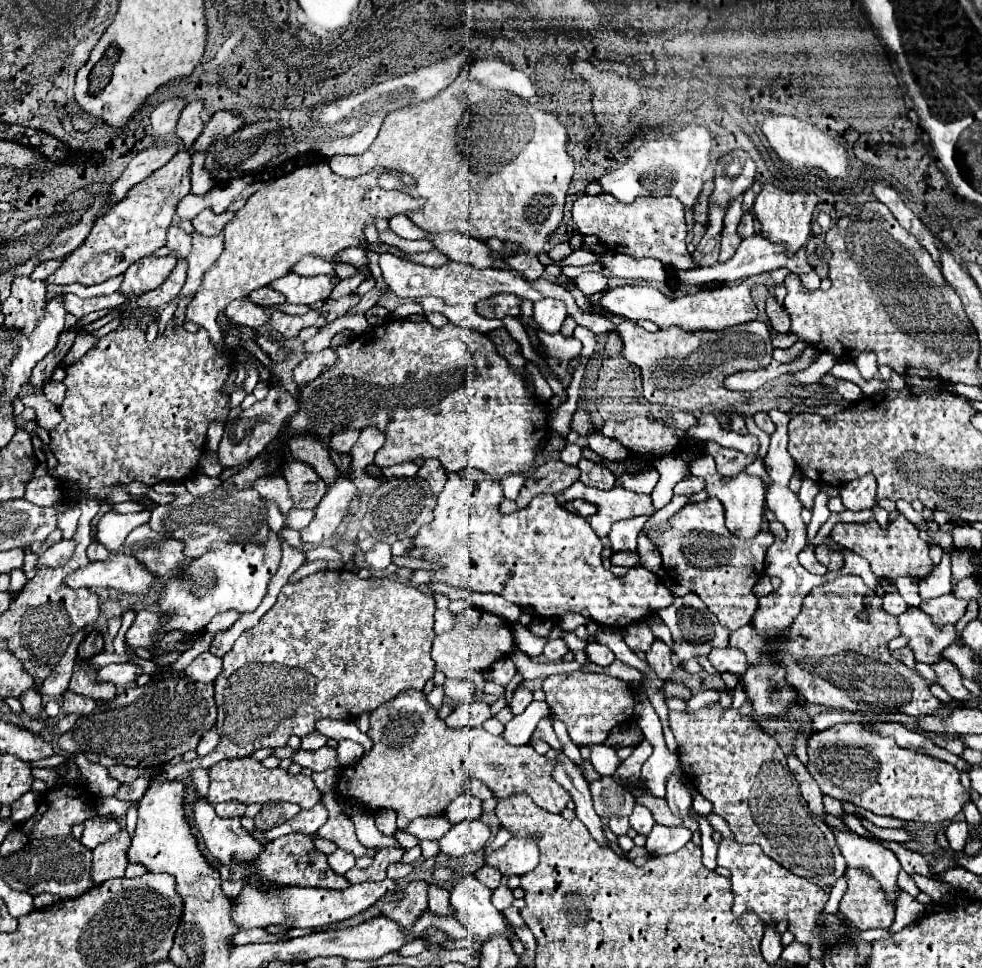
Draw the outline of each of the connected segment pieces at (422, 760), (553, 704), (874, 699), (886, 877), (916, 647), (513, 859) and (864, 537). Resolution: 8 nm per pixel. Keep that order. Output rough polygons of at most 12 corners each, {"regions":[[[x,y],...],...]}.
{"regions":[[[423,692],[373,710],[371,752],[337,792],[443,814],[471,778],[561,814],[557,760],[481,726],[445,728]],[[597,672],[547,676],[575,744],[603,744],[633,716],[631,686]],[[859,576],[805,596],[787,664],[805,702],[921,716],[943,704],[887,650]],[[833,828],[847,866],[873,876],[899,898],[901,870],[891,850]],[[909,608],[899,616],[917,662],[943,660],[951,644],[965,646],[953,624],[937,626],[929,614]],[[511,838],[487,864],[505,878],[539,864],[533,840]],[[905,518],[839,522],[831,538],[875,576],[929,576],[937,566]]]}

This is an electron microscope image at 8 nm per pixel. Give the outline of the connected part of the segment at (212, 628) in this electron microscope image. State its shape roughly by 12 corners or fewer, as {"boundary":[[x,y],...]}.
{"boundary":[[237,610],[221,612],[205,630],[229,630],[237,618]]}

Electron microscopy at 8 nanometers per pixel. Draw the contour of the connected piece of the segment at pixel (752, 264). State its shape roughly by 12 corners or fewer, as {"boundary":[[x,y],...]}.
{"boundary":[[759,234],[725,264],[679,272],[685,284],[735,282],[767,270],[811,272],[806,246],[795,258]]}

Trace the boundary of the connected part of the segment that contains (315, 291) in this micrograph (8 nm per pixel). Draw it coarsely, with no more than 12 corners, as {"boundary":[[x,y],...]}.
{"boundary":[[295,272],[269,282],[289,304],[307,306],[327,300],[329,276]]}

